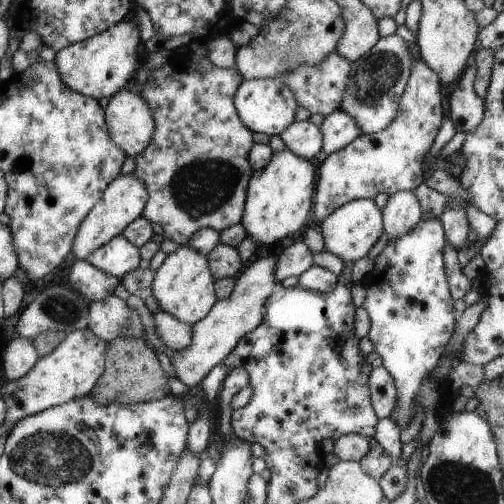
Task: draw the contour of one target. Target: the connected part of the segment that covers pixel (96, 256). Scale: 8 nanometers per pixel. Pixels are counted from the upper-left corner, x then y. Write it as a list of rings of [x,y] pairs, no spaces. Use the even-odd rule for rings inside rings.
[[[119,235],[94,250],[85,260],[97,270],[122,279],[139,266],[141,257],[139,249]]]

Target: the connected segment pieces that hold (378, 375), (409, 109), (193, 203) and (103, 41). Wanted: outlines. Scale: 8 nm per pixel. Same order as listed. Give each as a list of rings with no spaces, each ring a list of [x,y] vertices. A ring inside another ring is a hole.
[[[380,366],[371,370],[369,392],[372,409],[378,419],[391,416],[397,402],[397,389],[392,376]]]
[[[413,58],[411,76],[399,99],[397,116],[378,133],[363,133],[345,148],[328,155],[317,178],[313,195],[312,221],[316,226],[355,199],[374,199],[378,194],[389,196],[399,191],[414,191],[424,183],[422,164],[442,127],[442,82],[438,74],[422,60]]]
[[[191,51],[183,58],[180,57],[180,60],[173,61],[170,59],[161,68],[147,73],[147,79],[145,85],[136,87],[136,89],[140,92],[141,96],[146,100],[146,103],[151,109],[156,124],[156,133],[152,136],[152,141],[149,143],[149,146],[141,154],[138,154],[135,157],[136,170],[134,170],[133,174],[137,178],[140,178],[140,181],[144,182],[149,193],[148,201],[142,215],[148,221],[151,221],[154,224],[159,224],[164,229],[165,239],[174,241],[179,247],[188,245],[190,238],[192,238],[198,230],[204,229],[205,227],[222,232],[226,228],[241,223],[241,219],[245,212],[247,187],[249,186],[250,178],[252,178],[254,172],[252,166],[250,166],[249,155],[255,144],[253,133],[242,123],[234,105],[236,92],[245,82],[245,79],[235,67],[228,69],[216,67],[207,56],[198,56]]]
[[[122,20],[109,30],[90,39],[69,45],[56,54],[54,61],[65,86],[79,94],[94,98],[110,99],[120,90],[132,87],[141,64],[138,63],[140,34],[134,20]]]

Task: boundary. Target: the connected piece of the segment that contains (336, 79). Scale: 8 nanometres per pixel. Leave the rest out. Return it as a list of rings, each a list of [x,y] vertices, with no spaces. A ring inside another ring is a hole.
[[[334,52],[320,65],[297,67],[297,70],[280,77],[280,81],[293,91],[299,106],[307,108],[311,113],[319,113],[326,117],[341,108],[344,101],[344,90],[351,71],[351,62],[338,52]]]

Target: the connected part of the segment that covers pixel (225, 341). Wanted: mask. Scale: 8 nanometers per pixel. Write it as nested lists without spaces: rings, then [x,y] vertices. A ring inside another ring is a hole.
[[[278,255],[258,258],[256,262],[244,268],[236,278],[232,294],[219,299],[208,315],[193,325],[189,346],[170,354],[177,378],[190,389],[200,385],[201,381],[232,353],[238,342],[264,321],[265,308],[274,297],[272,290],[278,282],[276,279]]]

